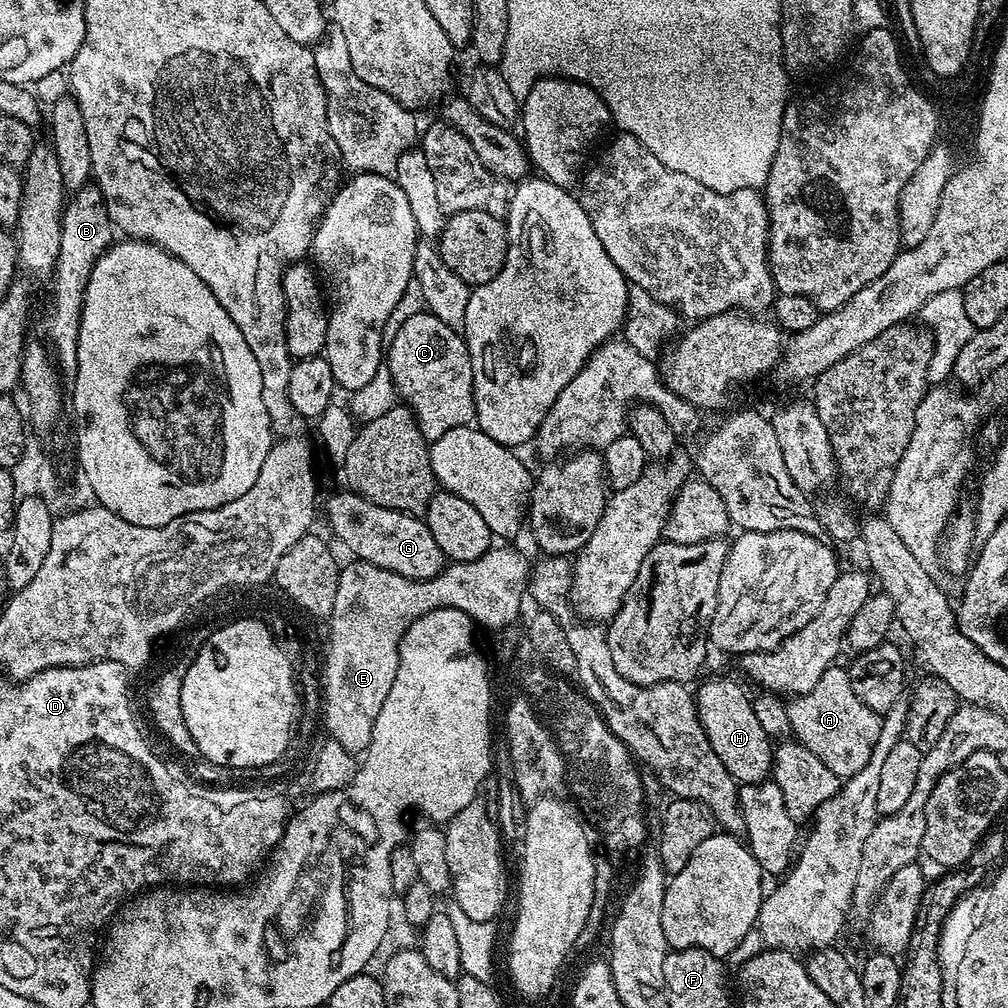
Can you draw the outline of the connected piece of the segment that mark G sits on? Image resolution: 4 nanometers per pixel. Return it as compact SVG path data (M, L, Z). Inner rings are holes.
M343 491L334 493L328 505L325 508L323 505L322 512L328 515L333 534L353 552L351 555L355 559L382 566L382 570L402 574L402 578L411 580L429 580L446 567L446 557L421 517L383 508L354 491Z

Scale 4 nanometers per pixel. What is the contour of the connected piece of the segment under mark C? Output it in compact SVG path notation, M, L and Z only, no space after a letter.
M427 310L395 325L394 331L396 333L393 336L391 333L386 344L386 376L396 388L397 397L416 415L416 425L425 440L433 442L442 438L442 434L448 430L471 425L476 418L474 374L463 335L457 329L446 326L442 318Z

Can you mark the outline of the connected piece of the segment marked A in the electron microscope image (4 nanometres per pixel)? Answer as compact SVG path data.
M833 666L818 678L818 686L801 696L791 697L787 701L790 714L792 736L810 754L815 754L829 770L841 778L858 774L866 762L870 762L870 754L874 754L874 742L878 742L881 713L870 710L858 694L854 694L854 686L850 686L847 667Z

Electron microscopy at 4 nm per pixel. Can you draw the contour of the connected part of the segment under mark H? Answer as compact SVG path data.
M708 680L700 689L695 689L694 699L706 738L737 785L761 784L769 779L772 775L774 741L758 723L749 693L744 693L743 686L736 680Z

